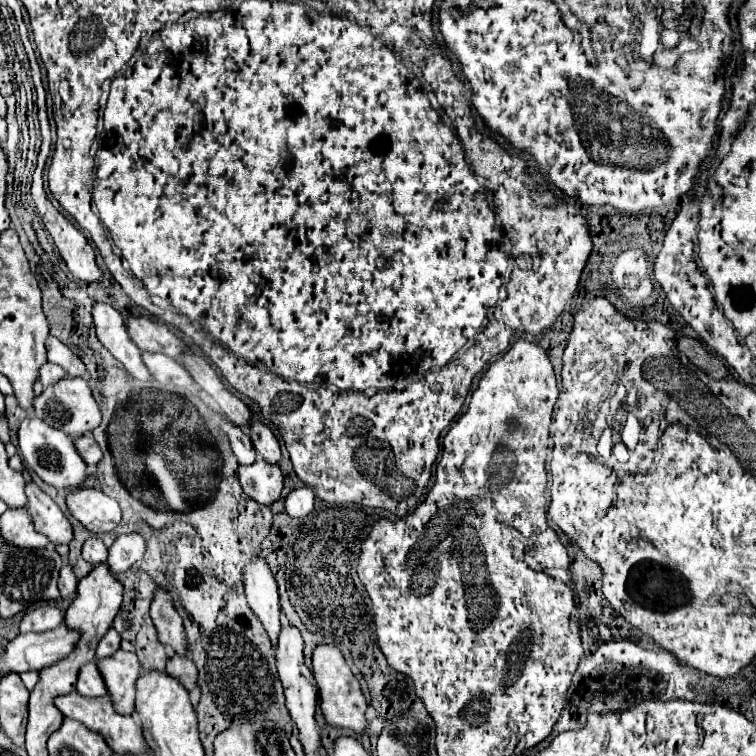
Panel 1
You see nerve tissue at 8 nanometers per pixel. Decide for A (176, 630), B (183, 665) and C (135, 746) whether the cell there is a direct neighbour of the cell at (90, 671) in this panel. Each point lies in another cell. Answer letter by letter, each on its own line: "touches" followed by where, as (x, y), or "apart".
A: apart
B: apart
C: touches (87, 696)

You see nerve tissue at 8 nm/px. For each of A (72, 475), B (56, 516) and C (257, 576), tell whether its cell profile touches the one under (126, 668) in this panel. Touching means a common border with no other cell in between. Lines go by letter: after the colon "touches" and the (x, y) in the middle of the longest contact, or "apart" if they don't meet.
A: apart
B: apart
C: apart

